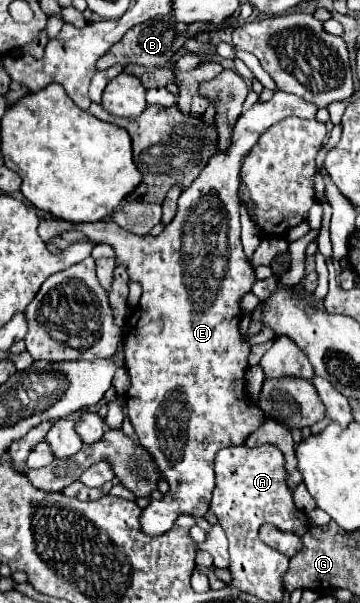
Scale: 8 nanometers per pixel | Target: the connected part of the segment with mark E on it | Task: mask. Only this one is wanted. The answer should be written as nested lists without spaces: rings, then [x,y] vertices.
[[[275,92],[269,102],[255,102],[243,116],[239,116],[233,128],[231,148],[223,154],[217,152],[199,178],[183,190],[179,196],[179,208],[173,222],[159,236],[135,236],[115,222],[95,222],[95,224],[67,224],[63,220],[43,220],[39,224],[39,236],[49,242],[65,230],[79,230],[89,240],[107,242],[117,252],[117,264],[125,264],[131,280],[143,286],[139,308],[135,308],[123,326],[123,352],[125,368],[131,378],[131,388],[127,392],[127,416],[139,436],[139,442],[151,452],[159,470],[165,474],[171,490],[161,502],[151,502],[143,508],[141,530],[151,536],[159,536],[173,528],[173,522],[181,512],[205,516],[211,504],[211,492],[215,488],[213,458],[217,450],[227,446],[243,444],[247,434],[255,432],[263,424],[263,412],[245,394],[245,372],[249,368],[249,344],[241,340],[239,320],[241,320],[241,298],[251,292],[255,282],[255,272],[247,262],[241,246],[241,224],[239,224],[239,168],[241,156],[255,146],[259,136],[275,122],[297,116],[315,118],[317,106],[295,98],[287,92]]]

